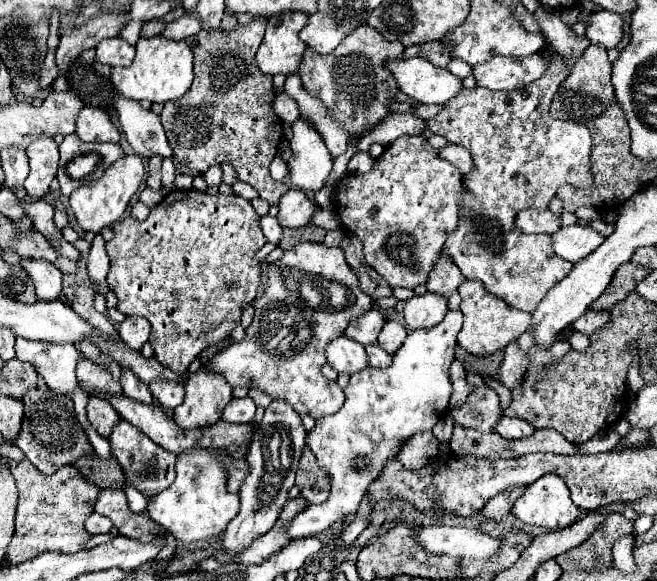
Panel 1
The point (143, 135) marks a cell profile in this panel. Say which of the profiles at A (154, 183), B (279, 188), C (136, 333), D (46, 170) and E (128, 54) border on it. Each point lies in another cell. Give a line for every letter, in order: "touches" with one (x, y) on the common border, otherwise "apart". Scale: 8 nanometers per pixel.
A: touches (155, 155)
B: touches (166, 136)
C: apart
D: apart
E: apart

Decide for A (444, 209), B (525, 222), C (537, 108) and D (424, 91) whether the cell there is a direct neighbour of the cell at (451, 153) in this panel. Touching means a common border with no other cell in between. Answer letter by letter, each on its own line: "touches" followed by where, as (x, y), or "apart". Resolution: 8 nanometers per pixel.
A: touches (450, 163)
B: apart
C: touches (471, 156)
D: apart

